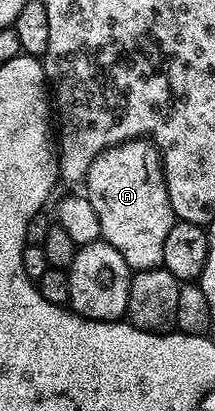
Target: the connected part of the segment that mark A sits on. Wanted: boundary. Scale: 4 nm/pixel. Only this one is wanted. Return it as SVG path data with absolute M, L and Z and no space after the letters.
M142 137L100 151L93 158L83 187L99 216L101 239L112 245L130 269L138 272L162 266L163 241L171 233L175 216L167 197L161 153L156 146Z

